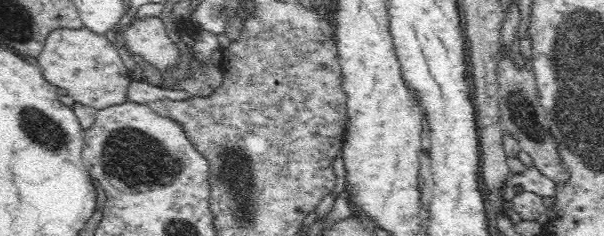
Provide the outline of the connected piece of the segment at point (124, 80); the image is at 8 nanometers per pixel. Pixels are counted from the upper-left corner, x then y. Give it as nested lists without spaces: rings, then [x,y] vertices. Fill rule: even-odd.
[[[85,27],[55,29],[49,32],[37,59],[43,77],[51,87],[64,89],[67,95],[81,105],[99,110],[125,100],[131,81],[130,70],[125,66],[115,43],[105,34],[95,33]]]

